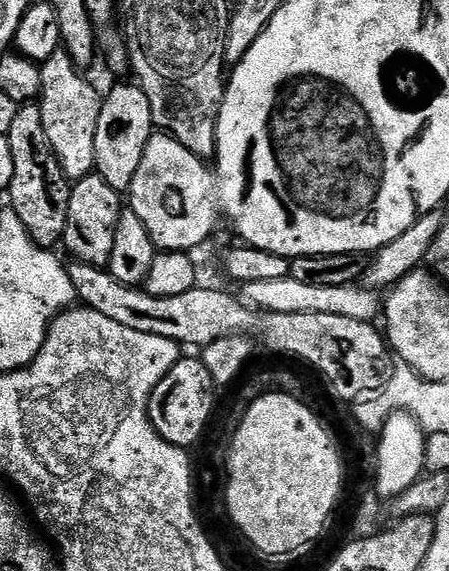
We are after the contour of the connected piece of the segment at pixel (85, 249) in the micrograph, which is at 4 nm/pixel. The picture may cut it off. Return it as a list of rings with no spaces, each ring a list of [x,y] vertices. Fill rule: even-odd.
[[[97,175],[82,177],[74,182],[69,195],[69,219],[65,219],[62,244],[74,260],[90,265],[106,267],[113,255],[113,235],[117,231],[117,219],[121,212],[121,195],[105,179]]]

